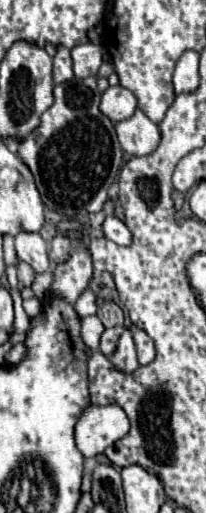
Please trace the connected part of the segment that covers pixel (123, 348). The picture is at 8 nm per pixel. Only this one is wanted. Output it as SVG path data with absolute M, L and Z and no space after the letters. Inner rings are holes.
M126 328L124 334L120 336L118 348L116 352L110 356L110 362L124 372L134 372L140 364L136 360L136 348L134 348L134 340L132 340L132 330Z

